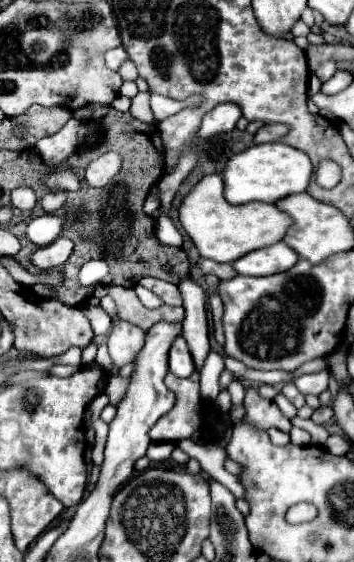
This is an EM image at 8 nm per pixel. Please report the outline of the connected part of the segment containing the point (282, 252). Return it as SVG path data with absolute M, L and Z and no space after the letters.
M279 242L239 258L233 262L233 268L243 276L271 276L293 268L297 260L297 252L293 252L285 242Z

